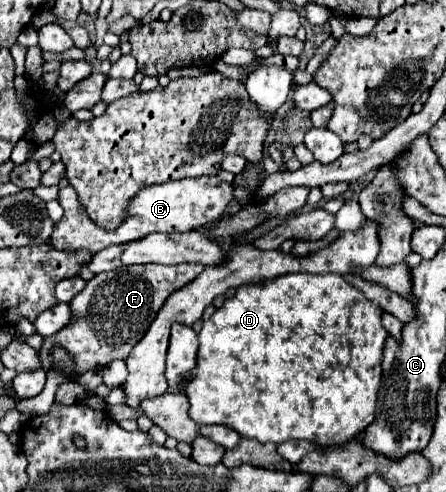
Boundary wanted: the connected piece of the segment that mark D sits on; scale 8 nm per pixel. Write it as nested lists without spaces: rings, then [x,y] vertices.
[[[287,273],[281,277],[265,279],[259,283],[249,283],[237,289],[235,297],[227,299],[205,323],[199,333],[199,353],[197,353],[197,367],[195,367],[195,379],[189,381],[183,389],[187,395],[191,409],[189,415],[199,425],[229,425],[237,433],[241,433],[247,439],[257,439],[261,443],[283,443],[287,439],[305,439],[313,441],[315,445],[327,447],[327,445],[339,445],[345,441],[351,441],[355,435],[363,433],[371,421],[373,421],[373,409],[377,405],[377,389],[381,385],[381,357],[383,357],[383,345],[389,337],[381,325],[381,307],[369,299],[361,291],[357,291],[353,285],[349,285],[341,275],[327,273],[327,275],[311,275],[311,273]]]

